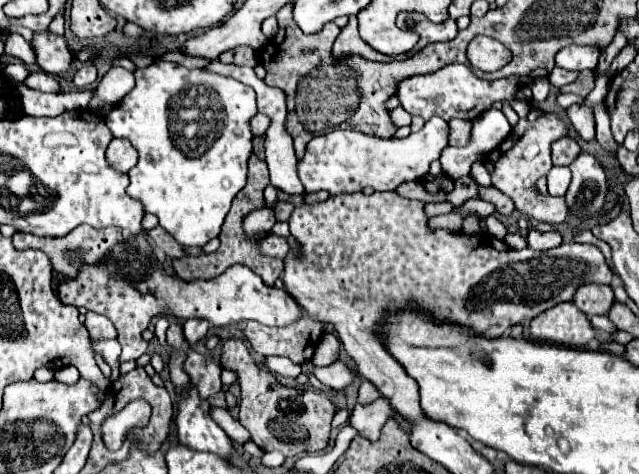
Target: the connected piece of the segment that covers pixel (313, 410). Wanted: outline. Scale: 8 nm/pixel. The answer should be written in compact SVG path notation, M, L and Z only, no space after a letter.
M235 337L223 343L221 365L239 375L239 423L263 451L281 451L285 457L299 457L303 453L323 451L329 445L331 419L337 407L325 393L281 385L273 373L255 363L247 345Z

